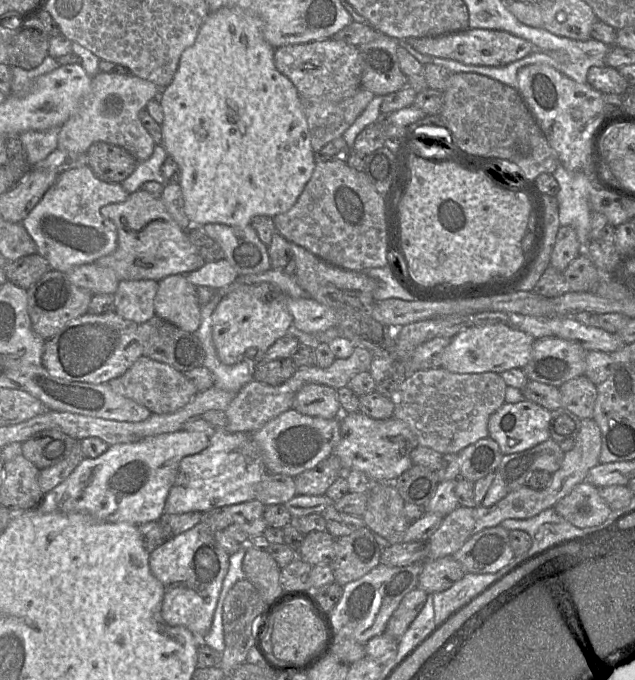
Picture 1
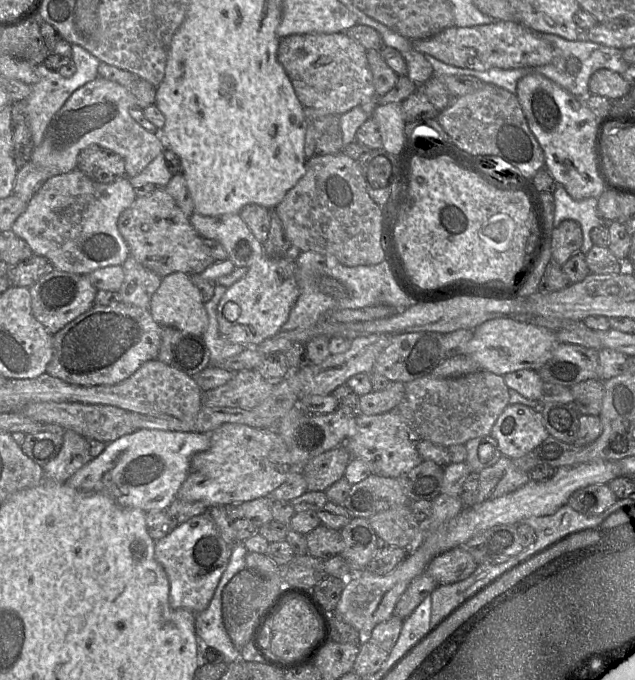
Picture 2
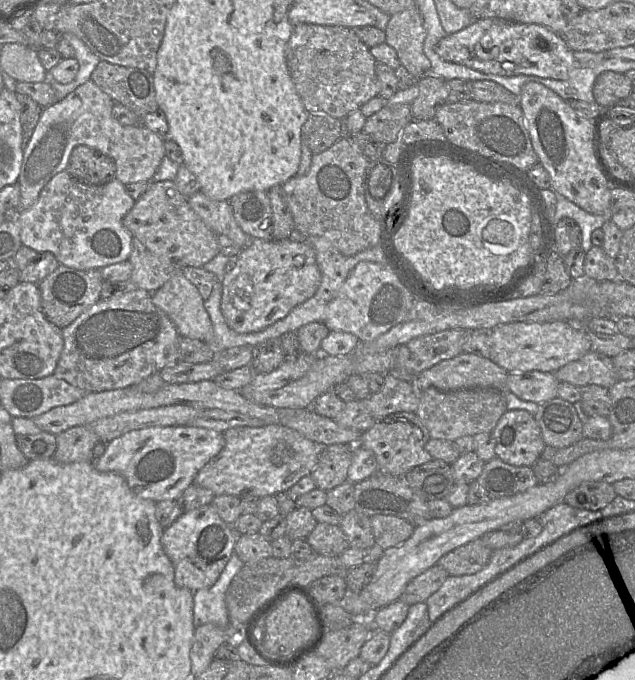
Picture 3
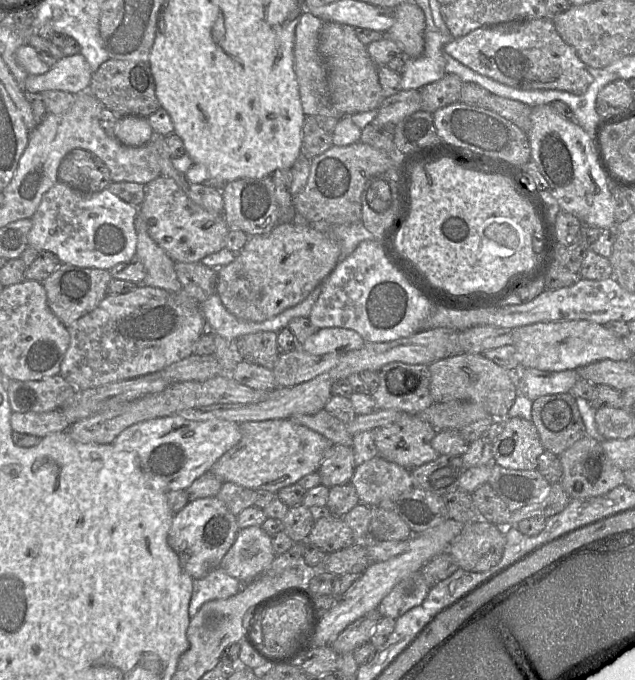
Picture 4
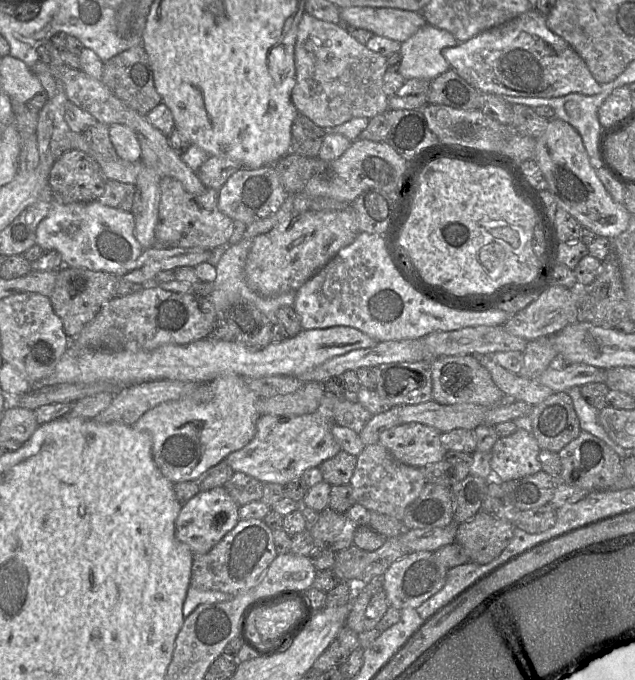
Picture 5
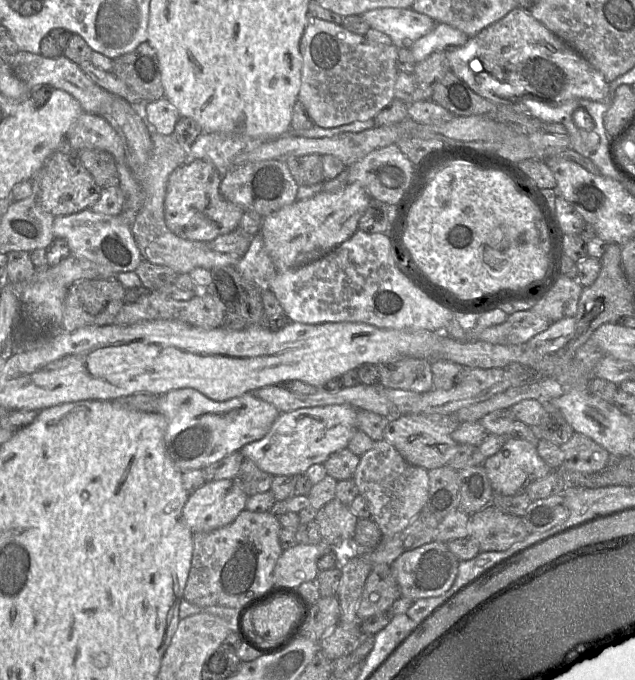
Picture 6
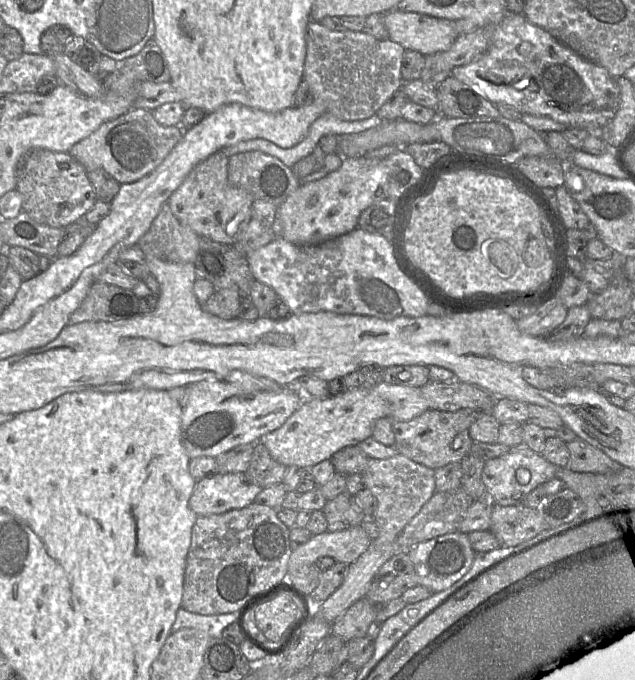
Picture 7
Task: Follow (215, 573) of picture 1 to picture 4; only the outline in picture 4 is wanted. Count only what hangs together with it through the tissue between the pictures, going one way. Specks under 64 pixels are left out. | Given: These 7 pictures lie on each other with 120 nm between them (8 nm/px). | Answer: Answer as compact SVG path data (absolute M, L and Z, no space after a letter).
M216 496L199 498L189 501L183 509L174 514L167 542L179 556L183 570L193 579L200 579L219 566L235 542L239 530L237 516Z

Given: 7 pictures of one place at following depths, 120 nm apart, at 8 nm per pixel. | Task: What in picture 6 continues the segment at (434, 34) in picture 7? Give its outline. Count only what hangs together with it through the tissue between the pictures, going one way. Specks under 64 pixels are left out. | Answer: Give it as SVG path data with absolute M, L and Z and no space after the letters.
M377 8L361 16L370 28L388 35L397 48L410 49L418 39L430 33L437 25L429 16L411 8Z

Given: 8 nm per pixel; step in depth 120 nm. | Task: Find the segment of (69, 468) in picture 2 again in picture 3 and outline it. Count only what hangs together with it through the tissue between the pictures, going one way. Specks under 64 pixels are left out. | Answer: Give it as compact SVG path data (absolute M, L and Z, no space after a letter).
M86 426L69 428L56 435L56 438L57 448L52 457L56 462L62 464L93 463L93 449L100 439Z

